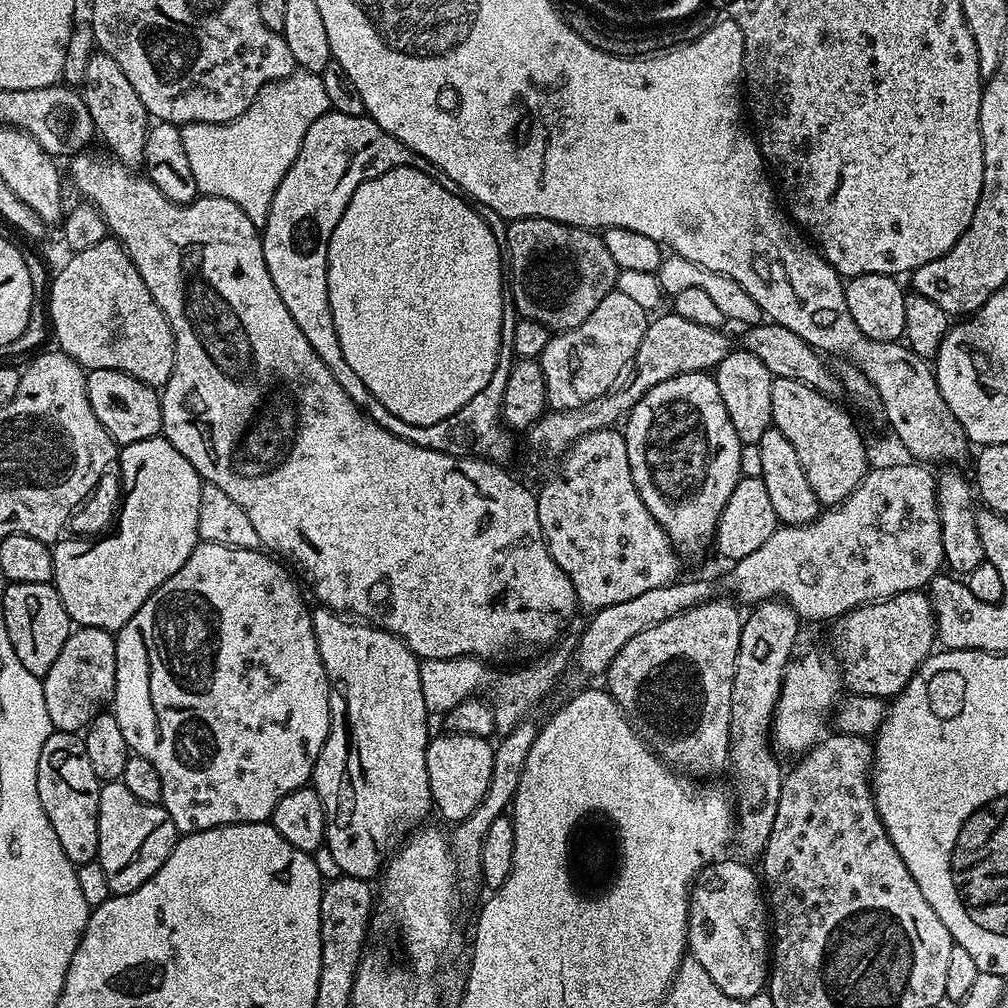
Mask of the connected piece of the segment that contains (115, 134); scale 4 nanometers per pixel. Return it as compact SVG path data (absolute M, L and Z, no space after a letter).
M93 51L90 62L86 62L86 74L82 85L82 95L86 110L90 110L95 135L104 139L104 144L115 159L121 160L127 168L136 170L143 165L146 154L146 138L150 127L150 117L142 98L134 91L134 86L126 79L126 73L110 54Z

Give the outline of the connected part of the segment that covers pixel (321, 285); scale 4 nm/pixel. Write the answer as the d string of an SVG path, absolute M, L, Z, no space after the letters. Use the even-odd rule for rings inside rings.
M328 111L318 118L318 122L314 122L314 126L310 126L310 130L306 130L298 158L294 158L290 170L286 170L286 178L282 178L282 182L278 182L278 190L274 190L274 202L270 202L268 217L262 226L266 270L274 282L274 290L278 290L278 298L286 302L290 318L294 318L298 330L302 330L306 342L314 346L314 354L326 362L338 386L342 386L342 390L346 390L352 401L376 420L378 426L399 440L423 448L451 456L473 456L504 462L512 452L512 440L508 437L509 429L502 423L500 414L508 377L508 371L503 366L495 366L483 390L478 390L470 399L463 401L456 412L450 414L450 418L442 418L442 422L434 422L434 426L414 426L390 414L390 410L386 410L386 406L382 406L382 402L378 402L378 398L374 398L374 394L362 386L362 378L350 370L346 358L342 358L342 346L338 343L330 294L327 293L328 239L334 233L351 196L364 180L376 179L395 167L412 165L423 169L425 164L422 157L398 142L394 134L386 134L386 130L382 130L382 126L378 126L378 122L371 120L368 115Z

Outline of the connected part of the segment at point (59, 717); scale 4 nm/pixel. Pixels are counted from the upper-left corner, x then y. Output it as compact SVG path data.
M77 627L66 638L66 646L54 658L54 666L42 677L44 697L46 698L46 714L50 714L50 722L57 732L79 733L87 728L93 718L100 715L102 709L111 701L116 689L116 637L101 628Z

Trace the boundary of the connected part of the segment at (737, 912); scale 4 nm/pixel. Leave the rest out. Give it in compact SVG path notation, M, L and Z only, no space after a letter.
M725 858L717 859L696 875L695 884L691 885L688 894L688 942L686 945L687 951L690 953L691 959L696 960L702 966L702 970L706 970L706 974L710 974L710 979L713 980L714 986L718 986L718 990L722 990L722 994L726 994L730 998L738 998L745 1000L746 998L754 998L761 995L765 991L770 975L770 912L766 907L766 896L762 891L762 880L752 868L747 868L745 861L740 858L736 860L724 860Z

